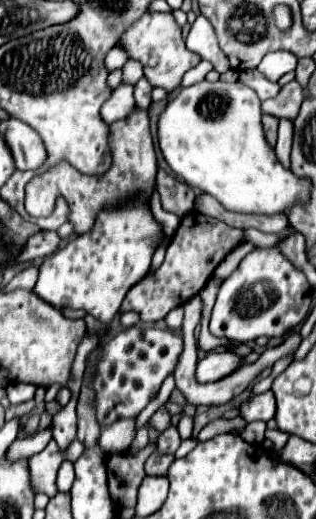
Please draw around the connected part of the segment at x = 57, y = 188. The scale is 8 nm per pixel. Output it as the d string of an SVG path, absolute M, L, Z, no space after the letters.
M135 107L125 119L109 125L109 149L111 149L111 167L103 175L83 175L65 161L59 161L49 171L35 175L27 183L27 203L37 203L37 209L33 209L33 213L49 215L57 195L63 195L69 205L69 223L73 223L75 233L81 235L91 229L97 213L103 207L113 207L117 201L123 201L125 197L131 197L141 189L147 191L147 195L151 195L155 173L157 173L157 161L155 161L151 131L149 131L149 117L145 109Z

